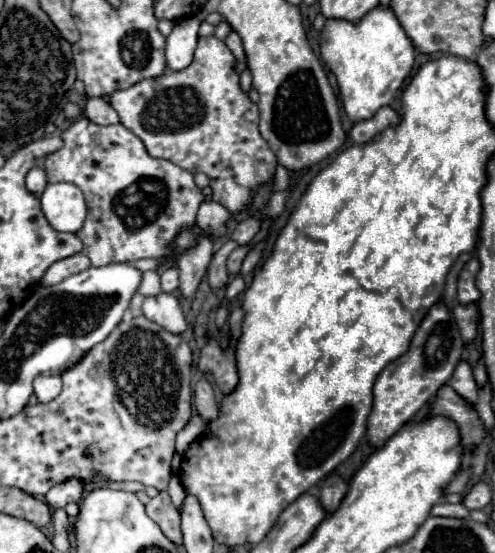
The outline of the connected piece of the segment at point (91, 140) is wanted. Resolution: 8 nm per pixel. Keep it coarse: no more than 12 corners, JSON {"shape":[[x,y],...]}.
{"shape":[[82,117],[44,159],[82,189],[92,265],[172,253],[204,201],[122,123]]}

